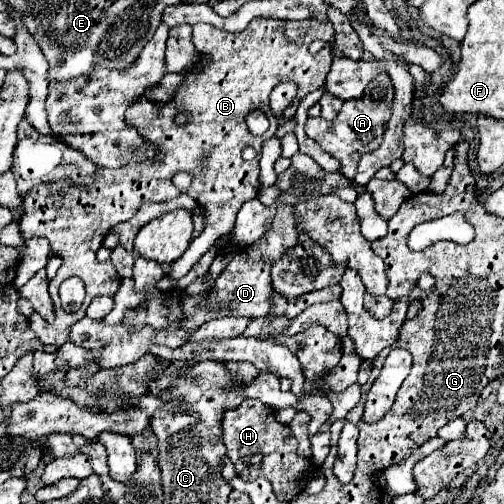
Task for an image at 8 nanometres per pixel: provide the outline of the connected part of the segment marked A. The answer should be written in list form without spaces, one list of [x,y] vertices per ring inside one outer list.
[[[380,72],[376,78],[376,98],[372,96],[362,96],[358,100],[348,100],[344,102],[342,110],[338,112],[338,118],[336,120],[322,120],[322,118],[308,118],[306,120],[306,134],[316,140],[332,158],[336,158],[342,166],[340,166],[340,172],[348,178],[348,180],[354,180],[354,174],[356,174],[356,164],[360,160],[362,154],[366,152],[372,152],[380,146],[382,142],[382,136],[384,136],[384,128],[386,128],[386,122],[390,120],[390,114],[392,114],[392,100],[394,100],[394,86],[392,86],[392,80],[386,72]]]

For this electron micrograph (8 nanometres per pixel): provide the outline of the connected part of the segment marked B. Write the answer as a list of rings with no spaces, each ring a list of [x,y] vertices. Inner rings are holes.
[[[256,18],[256,20],[252,20],[248,24],[248,28],[244,32],[238,32],[238,34],[222,32],[222,30],[218,30],[214,26],[208,26],[208,24],[196,24],[192,40],[196,44],[196,50],[200,50],[200,54],[210,56],[210,64],[208,66],[198,64],[192,72],[188,72],[172,102],[168,102],[168,104],[154,104],[150,100],[138,100],[138,102],[134,102],[126,110],[126,124],[130,124],[132,128],[136,128],[138,134],[144,140],[148,140],[148,142],[152,142],[152,144],[158,146],[158,158],[152,158],[152,160],[146,160],[146,162],[130,162],[122,170],[98,168],[96,182],[92,182],[88,186],[72,186],[70,182],[50,182],[50,184],[40,184],[40,186],[32,188],[26,194],[26,198],[24,198],[24,214],[20,218],[20,232],[22,232],[22,236],[24,238],[46,236],[50,240],[52,252],[64,260],[64,266],[58,270],[58,274],[50,282],[50,298],[52,298],[54,316],[56,316],[54,324],[44,321],[37,312],[34,312],[28,319],[29,328],[40,338],[40,342],[52,344],[52,346],[60,348],[64,342],[70,340],[70,336],[68,336],[70,334],[70,326],[86,316],[86,308],[92,302],[92,298],[96,298],[96,296],[114,296],[116,294],[116,290],[120,286],[120,276],[118,276],[116,268],[110,262],[96,262],[96,250],[102,246],[102,240],[108,234],[108,230],[112,226],[124,222],[124,220],[130,220],[144,202],[148,202],[148,200],[150,202],[166,202],[166,200],[172,200],[174,196],[178,196],[180,190],[172,184],[174,174],[178,174],[178,172],[192,172],[194,174],[194,180],[192,180],[192,186],[188,188],[188,194],[204,208],[206,226],[204,226],[204,232],[190,242],[190,246],[184,252],[184,256],[168,266],[168,278],[182,278],[198,262],[198,258],[204,256],[204,252],[210,246],[214,246],[224,234],[232,232],[238,210],[242,208],[242,204],[246,200],[256,198],[258,190],[260,190],[260,182],[258,182],[258,176],[260,176],[260,166],[258,166],[260,156],[256,156],[250,162],[244,162],[242,160],[242,150],[246,146],[252,146],[260,154],[260,148],[262,148],[264,140],[272,138],[274,132],[276,132],[276,126],[278,126],[278,118],[270,110],[270,92],[280,82],[286,82],[286,80],[294,82],[298,86],[298,92],[296,92],[292,104],[284,110],[284,116],[294,116],[300,100],[308,92],[314,92],[314,90],[318,90],[318,88],[324,86],[326,74],[328,74],[330,64],[332,64],[332,54],[330,54],[330,46],[328,44],[318,54],[310,54],[308,46],[314,40],[332,42],[334,36],[335,30],[331,22],[319,23],[312,19],[292,21],[276,20],[276,18]],[[178,106],[188,112],[188,124],[184,124],[184,126],[178,126],[174,122],[174,114],[176,114]],[[252,110],[264,112],[268,116],[268,120],[270,120],[270,128],[262,136],[250,134],[250,130],[246,126],[246,114],[250,114]],[[204,154],[208,154],[208,166],[206,168],[200,166]],[[68,276],[78,276],[86,284],[86,300],[84,300],[84,304],[80,306],[80,310],[76,314],[62,312],[60,302],[58,302],[58,286]]]

